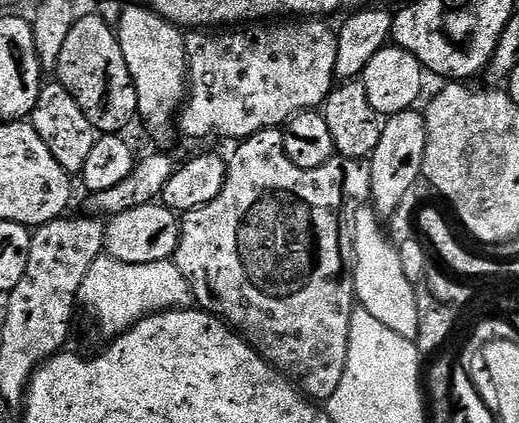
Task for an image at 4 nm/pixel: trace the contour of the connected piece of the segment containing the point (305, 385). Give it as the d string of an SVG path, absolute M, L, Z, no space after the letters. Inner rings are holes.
M266 129L257 135L240 140L235 154L227 161L227 178L225 187L213 203L200 209L194 209L182 214L179 230L179 246L173 258L176 267L185 275L185 283L189 283L194 304L204 313L212 313L220 321L226 323L234 332L238 333L247 344L262 355L263 360L271 368L283 374L300 393L306 395L312 402L326 403L340 386L346 365L347 340L350 331L350 315L356 307L354 283L354 254L352 234L343 233L341 219L343 217L343 203L353 201L354 206L364 206L370 202L372 191L372 167L370 160L340 157L338 155L327 160L325 164L317 165L313 169L302 169L294 165L283 149L283 134L279 129Z

